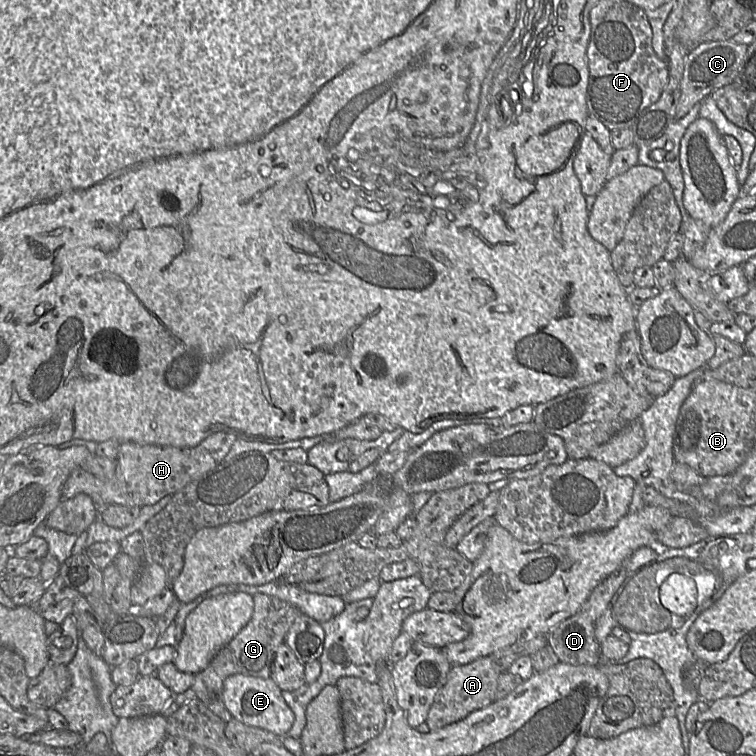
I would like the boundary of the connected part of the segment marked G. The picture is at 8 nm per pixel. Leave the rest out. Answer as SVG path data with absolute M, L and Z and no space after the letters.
M257 593L253 595L253 600L254 611L250 621L216 654L204 670L195 675L191 687L196 698L225 722L234 719L224 704L225 679L234 674L269 678L277 649L284 644L290 627L301 614L298 608L274 596Z

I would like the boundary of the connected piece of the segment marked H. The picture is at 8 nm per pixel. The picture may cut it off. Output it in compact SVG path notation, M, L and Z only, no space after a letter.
M220 431L220 432L216 432L216 433L213 433L213 434L209 435L207 438L205 438L197 446L188 447L188 448L170 447L170 446L154 446L154 445L147 445L147 444L138 444L138 443L134 443L134 442L121 443L120 448L119 448L119 452L118 452L118 455L117 455L118 466L117 466L117 469L116 469L116 474L115 474L114 479L112 479L112 480L101 480L101 479L96 478L91 473L83 470L82 468L76 468L70 473L68 479L66 480L66 482L63 486L62 499L70 499L70 498L75 497L78 494L81 494L81 493L87 494L93 500L94 505L97 509L97 519L98 519L98 512L101 509L107 507L108 505L138 506L138 507L141 507L141 508L144 507L144 506L153 505L156 502L158 502L159 500L161 500L163 497L165 497L167 495L174 495L176 492L180 491L186 485L188 485L190 482L198 479L203 474L205 474L209 471L212 471L222 461L224 461L225 456L228 454L230 448L232 447L232 445L236 441L236 439L237 439L237 436L235 436L235 434L232 434L230 432Z

